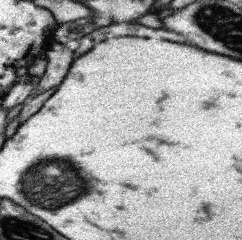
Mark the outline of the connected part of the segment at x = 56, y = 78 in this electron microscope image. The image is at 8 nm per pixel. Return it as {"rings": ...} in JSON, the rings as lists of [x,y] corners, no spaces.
{"rings":[[[54,38],[50,40],[46,50],[46,70],[41,78],[35,80],[36,96],[61,84],[61,80],[65,79],[71,63],[75,60],[74,54],[74,45],[57,42]]]}

